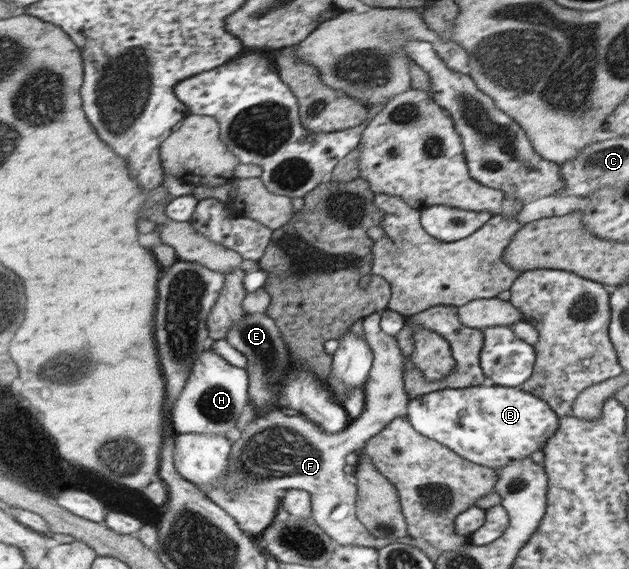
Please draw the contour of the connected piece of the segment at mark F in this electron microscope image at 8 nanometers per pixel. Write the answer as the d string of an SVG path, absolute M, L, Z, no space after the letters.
M380 312L363 317L365 340L372 349L373 363L366 384L363 386L365 393L364 412L356 420L351 421L348 429L342 433L330 434L317 426L314 421L310 421L302 415L288 416L282 413L282 409L276 409L264 414L264 416L256 414L254 420L242 430L241 438L231 444L228 458L231 462L229 476L226 481L206 491L206 495L218 507L233 516L240 523L242 530L246 530L251 536L260 536L268 526L273 524L285 492L289 489L297 489L308 491L312 496L312 517L315 524L336 544L369 547L378 550L381 550L386 544L390 544L390 542L375 538L366 529L365 524L356 518L356 478L355 476L346 476L346 472L344 472L346 456L352 455L352 452L361 452L370 438L382 432L382 429L386 428L390 421L406 414L410 404L410 394L406 392L406 380L404 380L404 354L402 354L396 338L382 330L380 321Z

